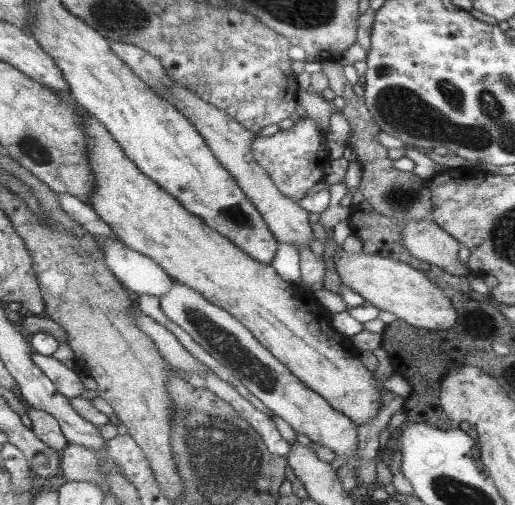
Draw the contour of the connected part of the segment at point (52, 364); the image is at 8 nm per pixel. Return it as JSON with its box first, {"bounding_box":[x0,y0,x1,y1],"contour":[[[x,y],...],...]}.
{"bounding_box":[33,353,87,398],"contour":[[[35,353],[33,363],[65,398],[87,395],[83,388],[85,381],[74,370],[64,367],[64,364],[58,360]]]}

